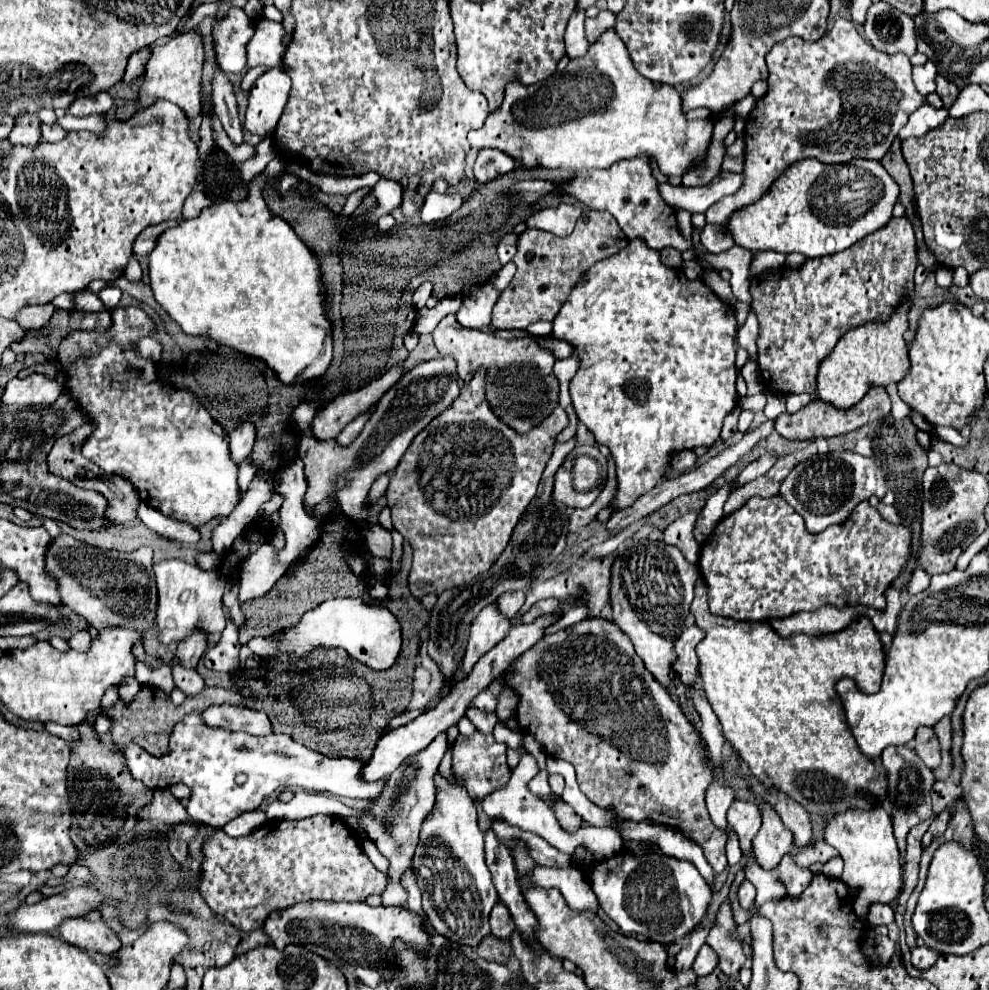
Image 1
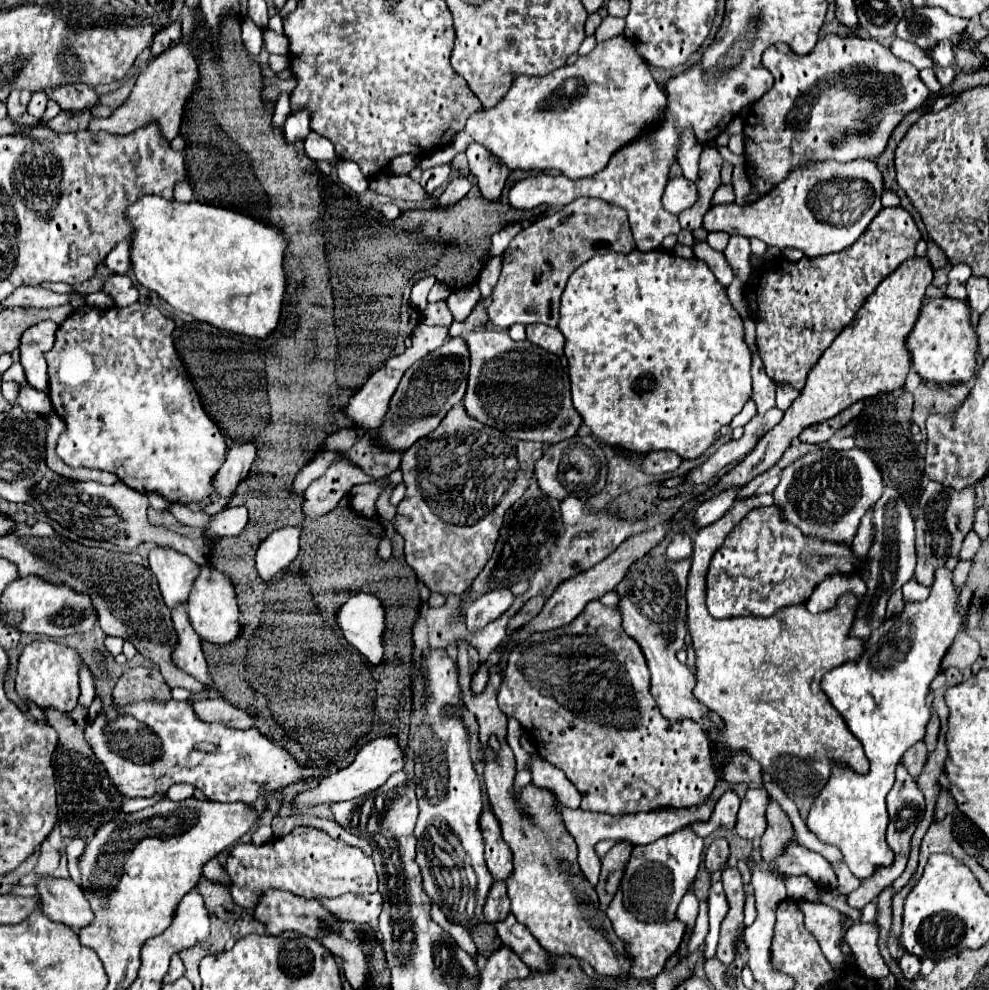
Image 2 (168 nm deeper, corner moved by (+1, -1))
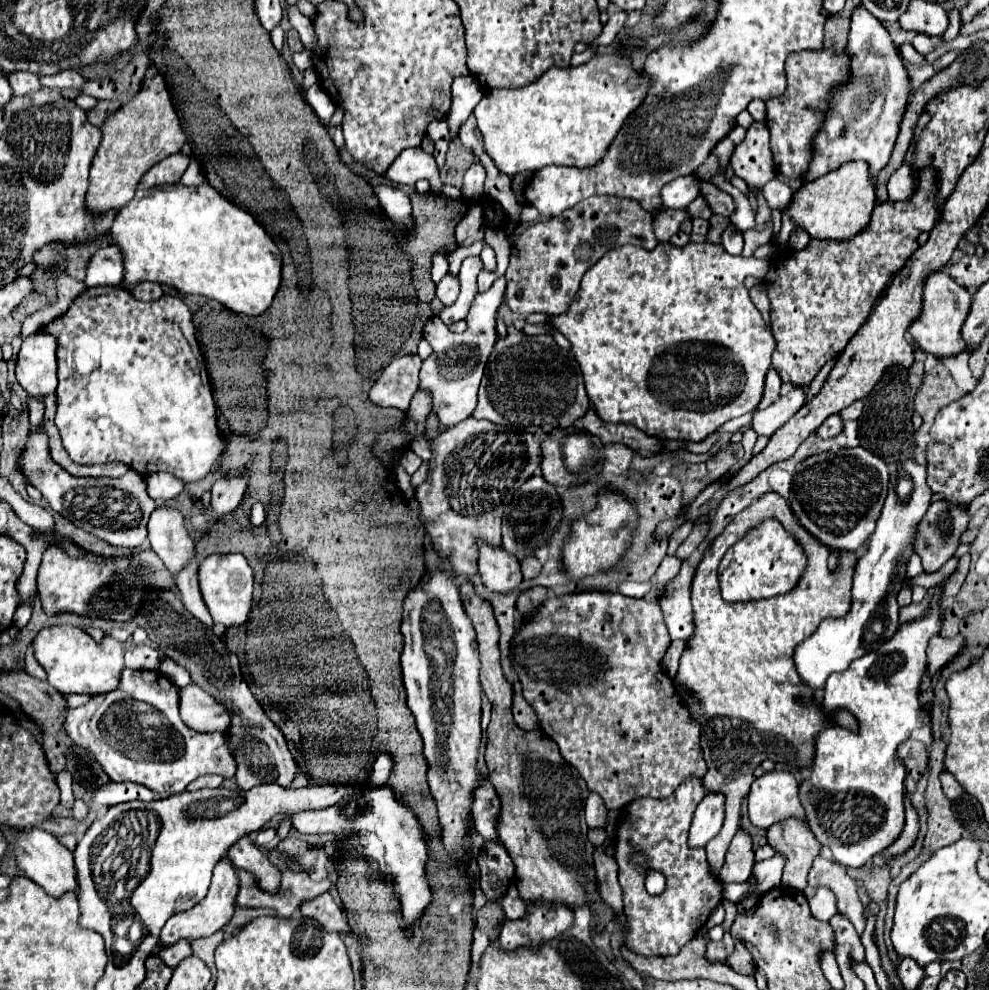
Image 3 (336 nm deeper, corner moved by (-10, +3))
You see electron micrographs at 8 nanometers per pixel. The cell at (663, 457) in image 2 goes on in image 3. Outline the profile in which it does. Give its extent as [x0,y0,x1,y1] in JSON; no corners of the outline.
[581,408,661,456]

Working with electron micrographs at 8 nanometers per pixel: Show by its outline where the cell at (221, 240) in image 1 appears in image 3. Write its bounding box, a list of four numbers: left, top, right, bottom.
[109,182,281,316]

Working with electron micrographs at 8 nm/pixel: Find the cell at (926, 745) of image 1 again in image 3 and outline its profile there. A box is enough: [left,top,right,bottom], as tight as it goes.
[895,740,927,780]

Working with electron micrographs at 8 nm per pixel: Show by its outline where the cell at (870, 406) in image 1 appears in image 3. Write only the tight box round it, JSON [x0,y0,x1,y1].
[817,414,843,438]

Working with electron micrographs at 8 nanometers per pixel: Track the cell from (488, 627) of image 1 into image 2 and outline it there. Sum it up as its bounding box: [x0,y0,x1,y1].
[466,588,514,632]

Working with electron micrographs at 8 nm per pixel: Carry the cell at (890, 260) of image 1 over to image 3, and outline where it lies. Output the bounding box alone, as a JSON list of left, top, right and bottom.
[763,168,939,384]

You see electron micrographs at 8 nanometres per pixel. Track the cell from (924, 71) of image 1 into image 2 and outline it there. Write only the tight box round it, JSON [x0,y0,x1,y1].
[932,42,954,68]

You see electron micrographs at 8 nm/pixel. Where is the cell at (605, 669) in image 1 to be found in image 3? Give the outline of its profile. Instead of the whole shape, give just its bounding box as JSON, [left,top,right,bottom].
[509,592,707,810]

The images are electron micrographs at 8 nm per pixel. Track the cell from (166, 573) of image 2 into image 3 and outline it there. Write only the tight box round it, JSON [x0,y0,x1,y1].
[147,506,195,574]

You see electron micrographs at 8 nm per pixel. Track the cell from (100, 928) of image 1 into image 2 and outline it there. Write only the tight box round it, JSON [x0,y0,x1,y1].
[38,878,92,934]

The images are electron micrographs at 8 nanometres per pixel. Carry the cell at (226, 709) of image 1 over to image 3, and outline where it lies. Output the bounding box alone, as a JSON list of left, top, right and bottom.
[179,682,231,732]

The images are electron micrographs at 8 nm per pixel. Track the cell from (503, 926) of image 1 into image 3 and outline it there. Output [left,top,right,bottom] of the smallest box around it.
[477,840,515,900]

